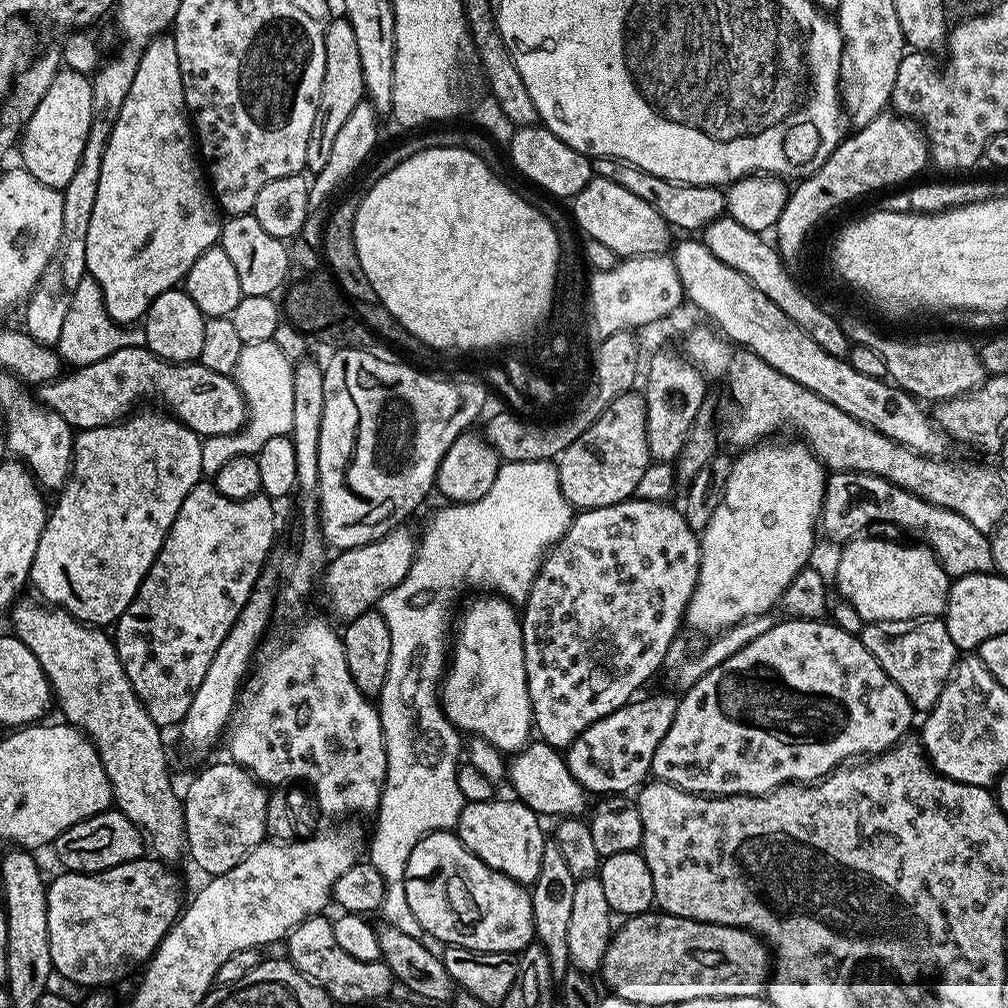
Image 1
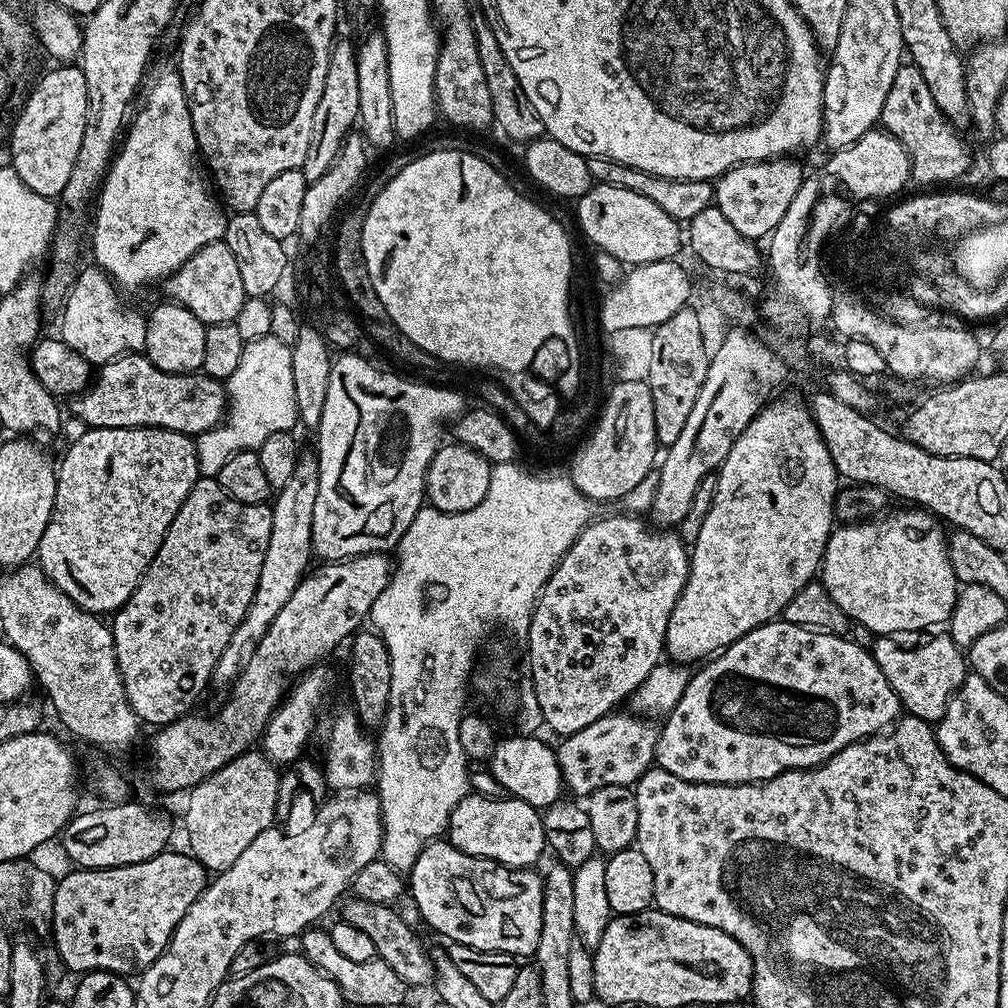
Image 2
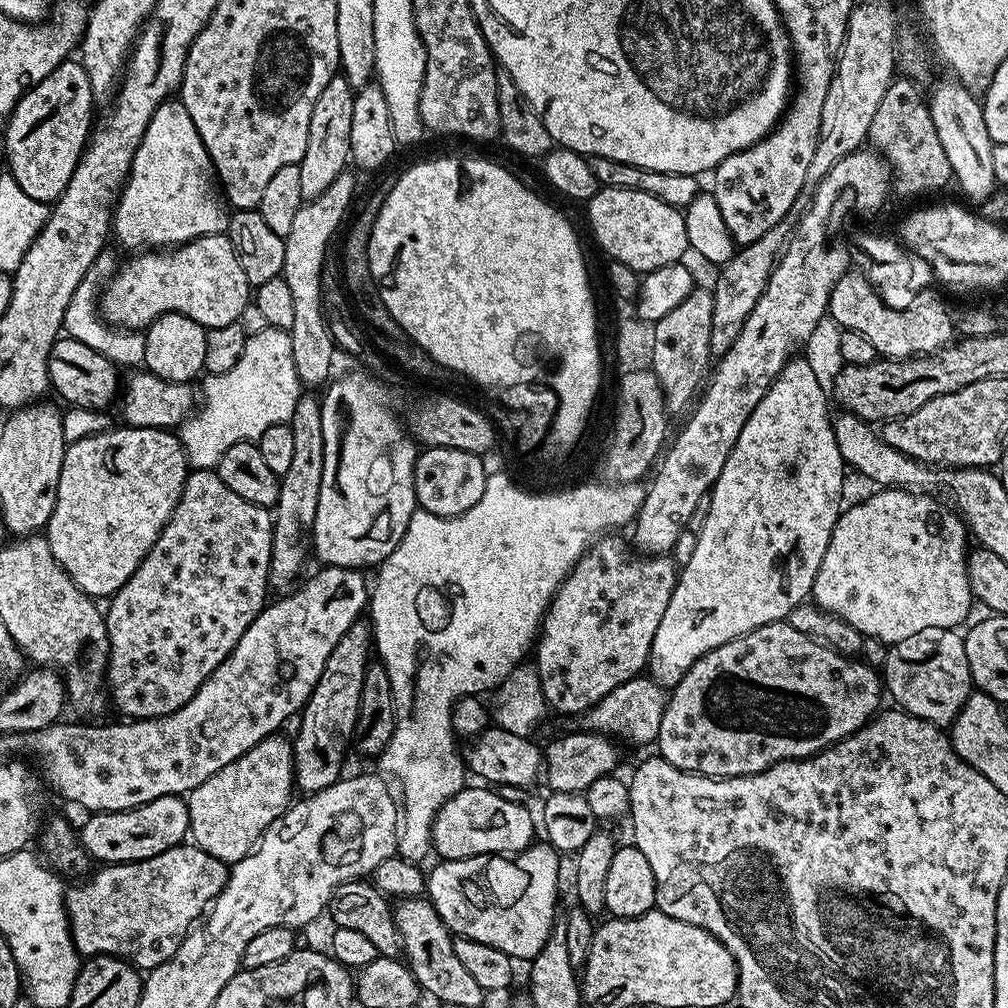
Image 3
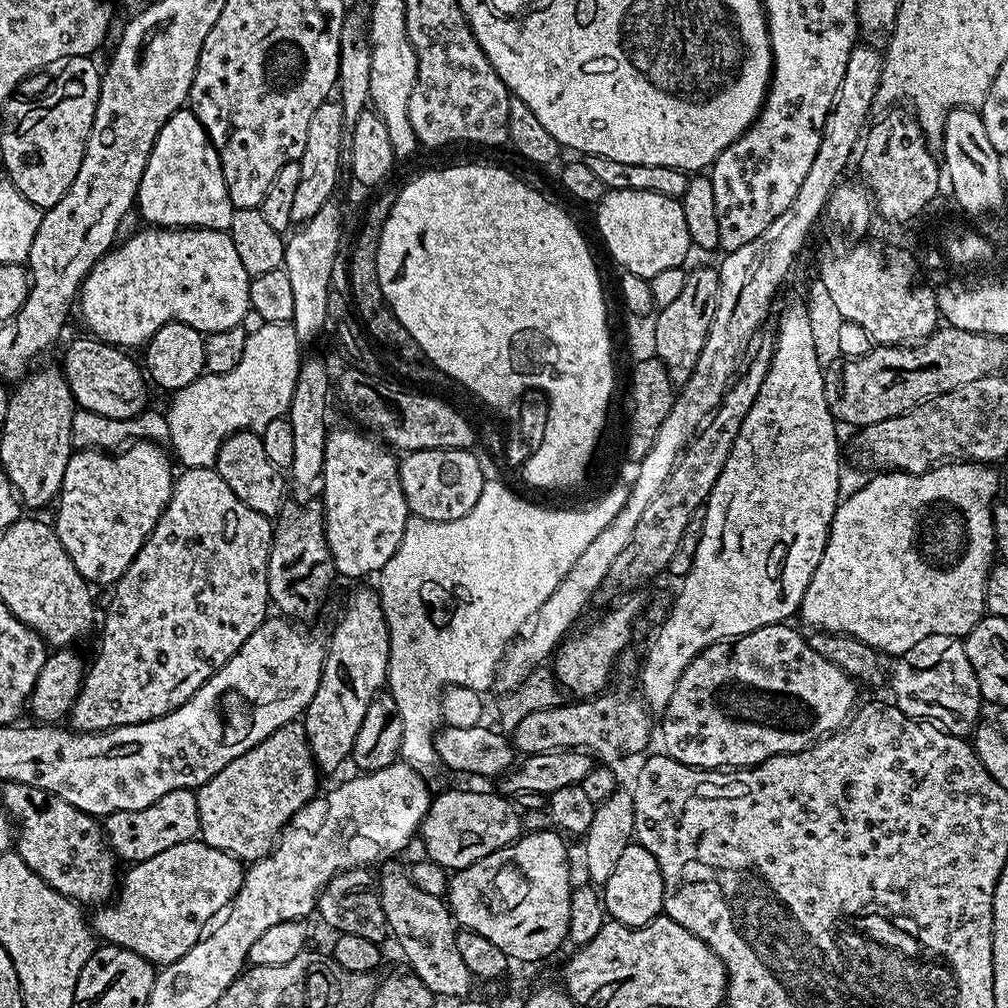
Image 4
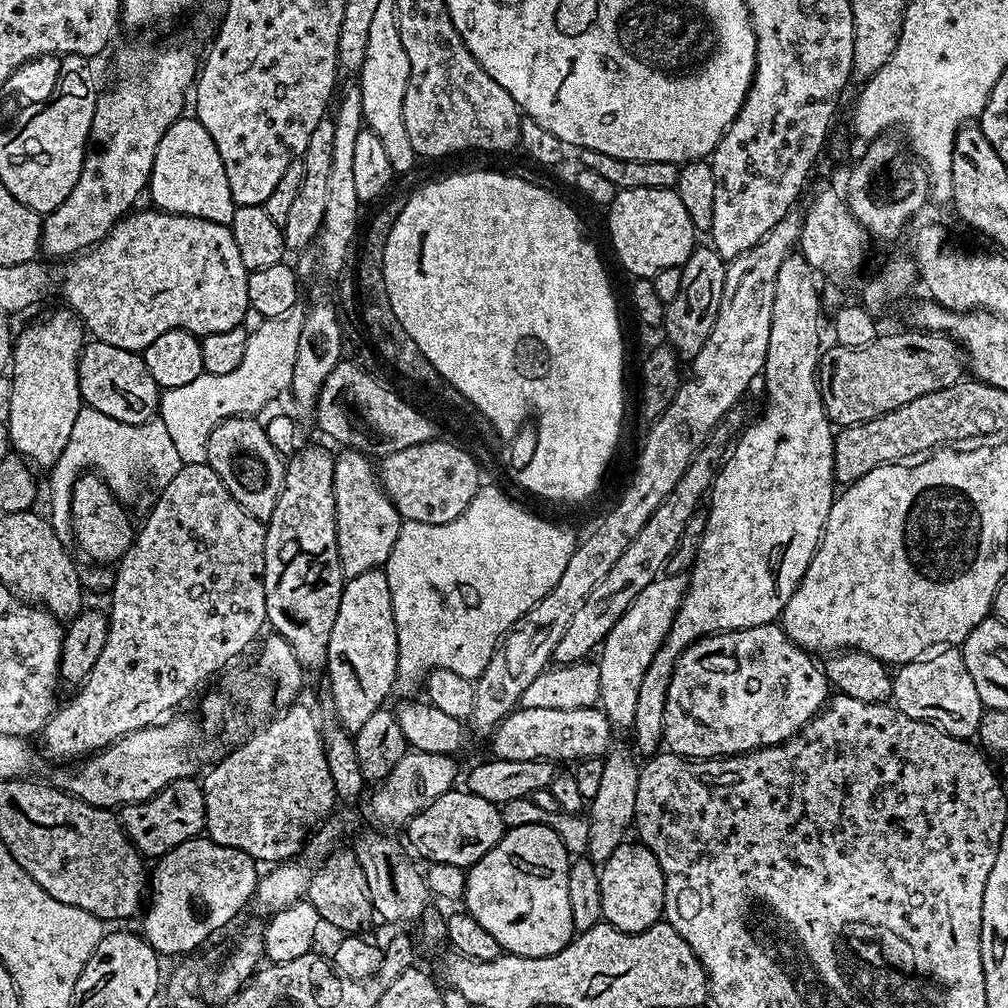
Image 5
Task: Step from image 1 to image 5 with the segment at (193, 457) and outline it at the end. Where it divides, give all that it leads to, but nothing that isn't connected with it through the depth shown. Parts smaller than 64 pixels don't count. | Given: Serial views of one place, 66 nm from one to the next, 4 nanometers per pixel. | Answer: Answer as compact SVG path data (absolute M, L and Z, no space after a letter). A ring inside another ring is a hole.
M82 474L74 482L72 487L72 535L74 544L77 544L86 555L89 561L95 562L100 566L115 565L132 546L132 537L134 535L134 524L132 528L132 520L128 517L128 512L123 503L113 496L108 489L108 485L95 474Z

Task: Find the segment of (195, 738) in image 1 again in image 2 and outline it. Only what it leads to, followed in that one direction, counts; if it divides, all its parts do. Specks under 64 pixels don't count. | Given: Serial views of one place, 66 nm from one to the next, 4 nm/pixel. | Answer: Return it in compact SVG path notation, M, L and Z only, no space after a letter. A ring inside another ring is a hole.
M301 451L298 462L294 466L294 475L286 482L286 486L282 486L275 493L270 504L272 510L270 546L266 546L266 558L262 558L262 574L258 574L258 590L254 590L254 598L250 610L246 610L246 618L242 618L226 650L222 650L222 658L218 658L216 669L212 672L213 685L231 685L236 675L244 669L250 654L254 654L262 634L266 634L270 622L274 622L278 610L282 610L282 606L290 602L290 594L298 590L301 580L309 571L313 563L311 560L314 560L312 527L314 526L314 501L318 499L319 473L315 451Z

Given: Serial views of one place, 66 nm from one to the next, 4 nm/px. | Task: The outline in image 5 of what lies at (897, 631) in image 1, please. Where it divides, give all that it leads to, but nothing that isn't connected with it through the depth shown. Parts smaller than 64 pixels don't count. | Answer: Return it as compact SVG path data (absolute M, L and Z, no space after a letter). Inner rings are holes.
M956 646L932 650L918 660L899 665L892 678L892 700L902 714L967 741L979 733L980 720L986 711L982 698L978 698L974 678L970 678L970 670L966 670L964 653Z

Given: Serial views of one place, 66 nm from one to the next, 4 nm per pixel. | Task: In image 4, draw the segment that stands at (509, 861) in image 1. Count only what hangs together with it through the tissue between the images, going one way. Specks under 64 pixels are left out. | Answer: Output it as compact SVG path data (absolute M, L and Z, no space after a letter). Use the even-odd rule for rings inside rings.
M444 792L433 799L418 833L419 839L424 839L427 859L441 864L445 870L459 870L520 839L522 816L517 805L507 795L493 792Z

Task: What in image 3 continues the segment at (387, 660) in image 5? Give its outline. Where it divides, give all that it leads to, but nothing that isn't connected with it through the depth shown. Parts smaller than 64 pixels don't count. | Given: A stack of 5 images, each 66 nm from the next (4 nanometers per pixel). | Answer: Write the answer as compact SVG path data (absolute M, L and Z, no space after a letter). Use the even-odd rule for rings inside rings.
M357 622L342 634L338 646L330 654L322 670L318 686L301 709L298 732L293 737L293 764L295 785L303 793L311 794L333 785L341 779L348 736L355 733L357 714L361 704L362 678L374 656L374 637L367 623Z

